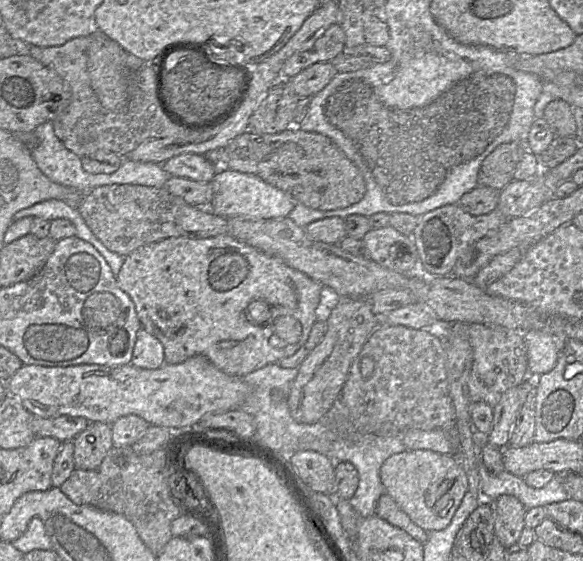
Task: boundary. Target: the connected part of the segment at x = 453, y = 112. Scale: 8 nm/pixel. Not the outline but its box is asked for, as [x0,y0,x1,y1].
[325,73,514,205]

